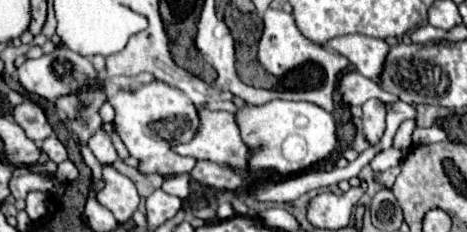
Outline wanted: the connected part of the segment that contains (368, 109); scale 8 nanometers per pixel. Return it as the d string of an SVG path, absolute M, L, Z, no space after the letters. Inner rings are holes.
M368 100L364 106L364 134L366 138L370 140L371 145L376 145L384 132L384 116L386 116L386 108L384 108L384 102L380 100Z

